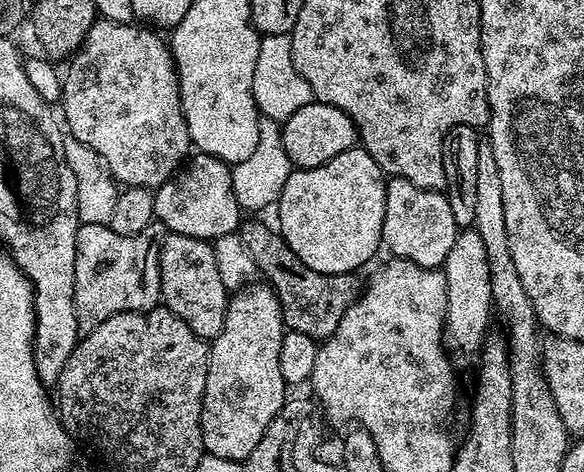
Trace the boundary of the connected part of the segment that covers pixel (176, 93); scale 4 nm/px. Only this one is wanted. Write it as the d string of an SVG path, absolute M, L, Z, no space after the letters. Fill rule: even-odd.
M100 17L86 33L84 44L71 56L68 75L63 76L62 108L66 131L97 154L107 172L124 187L155 189L175 176L189 158L192 138L186 129L186 117L180 104L180 82L169 44L155 35L155 30L132 23L115 23Z

